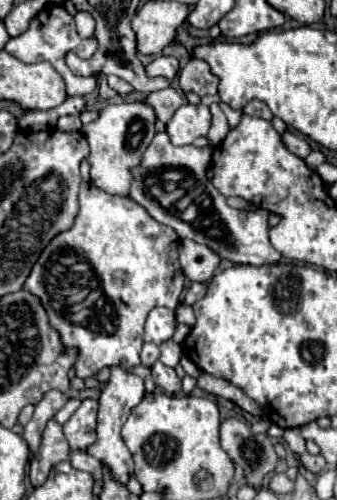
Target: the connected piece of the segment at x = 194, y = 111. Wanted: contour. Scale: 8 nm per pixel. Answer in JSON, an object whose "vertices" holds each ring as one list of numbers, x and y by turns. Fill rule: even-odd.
{"vertices":[[182,105,166,123,166,133,174,145,192,145,210,129,210,111,206,105]]}

